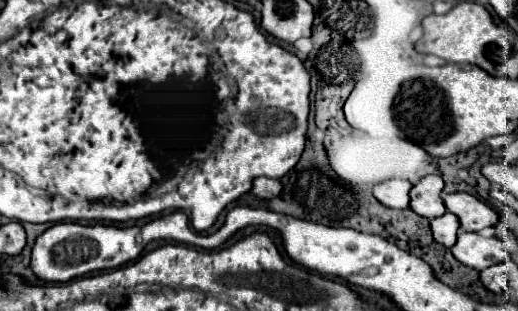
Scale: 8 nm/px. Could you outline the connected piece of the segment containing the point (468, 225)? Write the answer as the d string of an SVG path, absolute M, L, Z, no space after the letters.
M449 193L443 195L447 211L455 213L459 217L463 231L481 231L485 227L497 225L499 215L495 209L479 201L477 197L469 193Z

